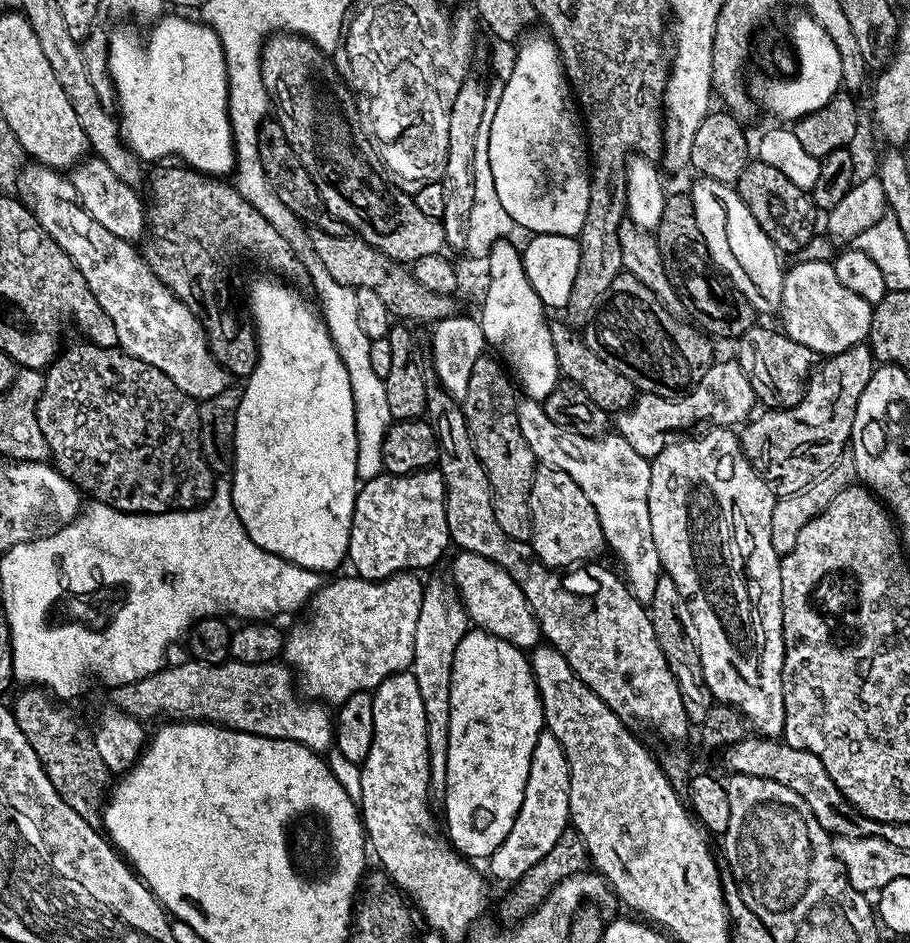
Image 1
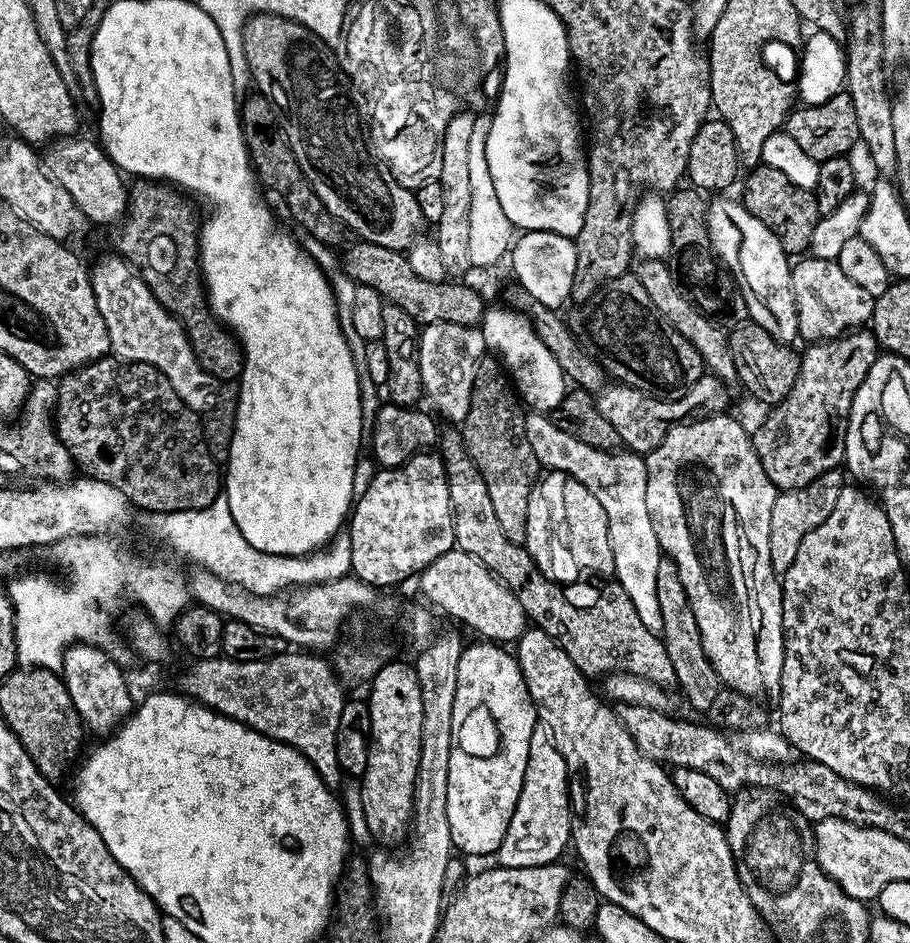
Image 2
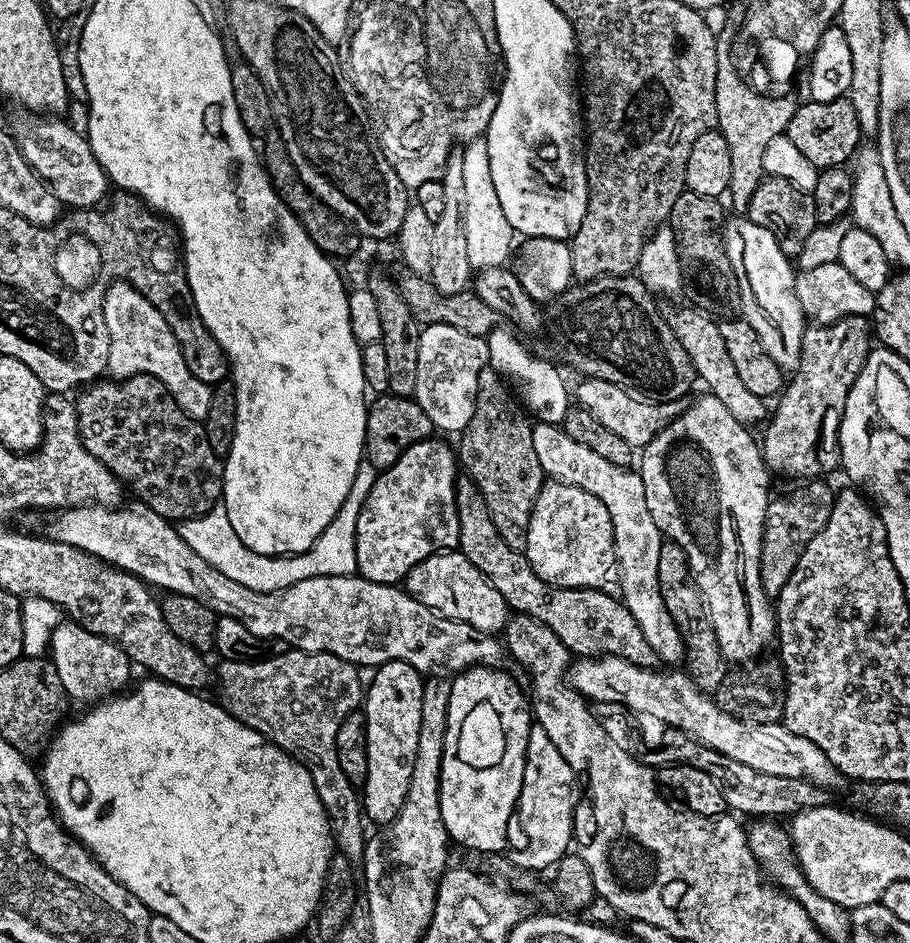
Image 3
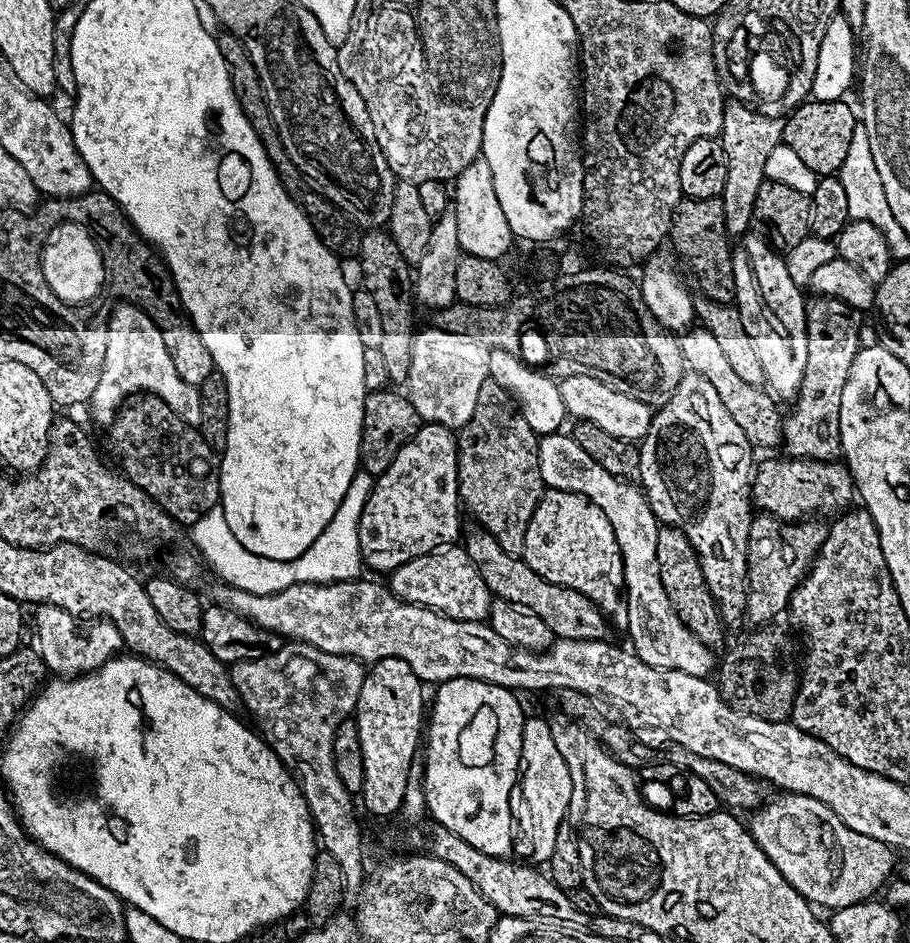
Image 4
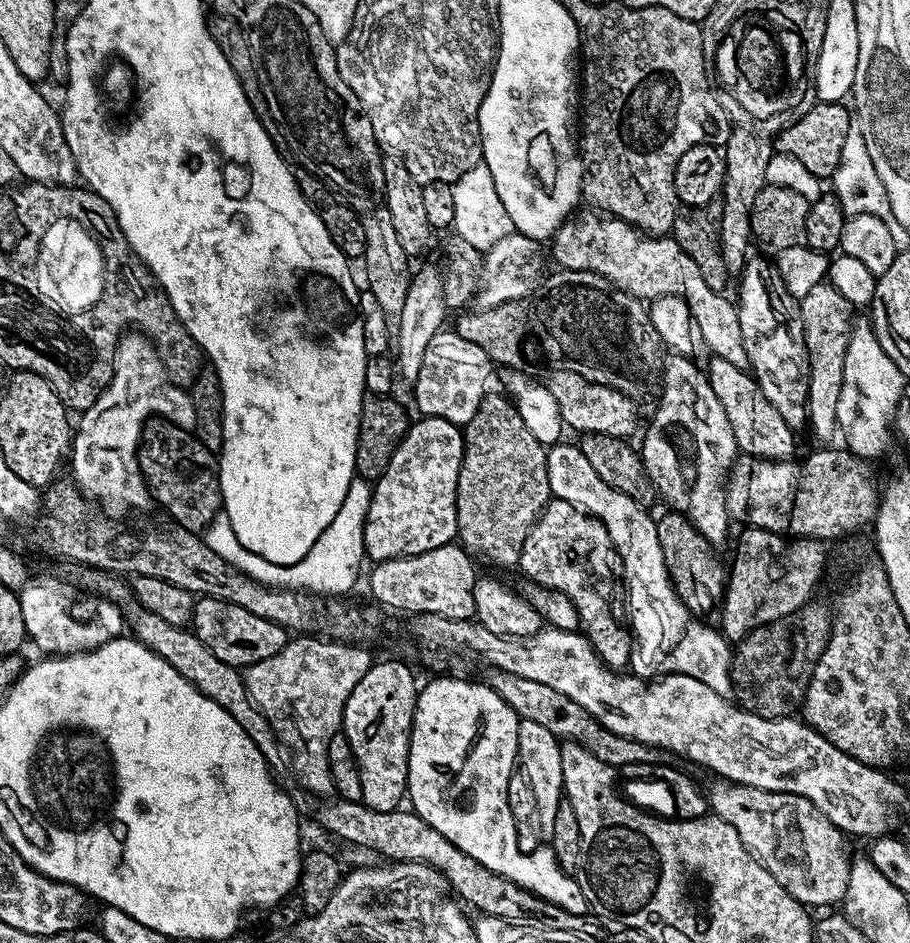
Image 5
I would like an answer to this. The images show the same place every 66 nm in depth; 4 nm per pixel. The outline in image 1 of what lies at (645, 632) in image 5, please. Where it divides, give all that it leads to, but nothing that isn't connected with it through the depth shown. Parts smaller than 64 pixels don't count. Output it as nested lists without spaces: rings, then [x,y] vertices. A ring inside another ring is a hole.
[[[521,399],[516,405],[516,413],[518,414],[518,426],[522,430],[522,438],[526,438],[526,446],[530,446],[530,450],[536,455],[537,461],[541,465],[557,468],[566,474],[570,474],[570,478],[574,478],[574,482],[578,482],[578,486],[582,486],[582,494],[586,494],[586,498],[590,498],[590,506],[594,506],[594,510],[598,514],[598,522],[604,531],[604,543],[610,549],[616,551],[618,559],[624,563],[624,573],[626,583],[630,587],[631,592],[635,594],[640,603],[647,604],[654,596],[654,586],[658,586],[658,578],[662,575],[660,559],[658,558],[658,546],[654,546],[654,534],[650,530],[650,506],[648,505],[648,495],[650,494],[650,470],[652,465],[649,457],[638,454],[638,450],[634,450],[634,446],[630,446],[630,442],[626,442],[619,434],[605,434],[599,438],[595,436],[583,436],[577,432],[572,432],[568,428],[558,426],[554,422],[550,422],[550,418],[546,418],[543,403],[539,400]]]

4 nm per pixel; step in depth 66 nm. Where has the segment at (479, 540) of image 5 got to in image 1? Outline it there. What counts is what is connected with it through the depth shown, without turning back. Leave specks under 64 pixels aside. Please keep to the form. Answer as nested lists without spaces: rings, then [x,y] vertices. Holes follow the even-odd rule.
[[[491,355],[480,356],[470,370],[470,382],[462,401],[464,417],[470,430],[470,438],[474,442],[474,450],[490,482],[494,522],[498,522],[498,526],[502,526],[502,530],[505,534],[510,534],[510,538],[531,541],[530,490],[538,461],[530,446],[526,446],[526,438],[522,438],[522,430],[518,426],[517,385],[509,369],[495,355]]]

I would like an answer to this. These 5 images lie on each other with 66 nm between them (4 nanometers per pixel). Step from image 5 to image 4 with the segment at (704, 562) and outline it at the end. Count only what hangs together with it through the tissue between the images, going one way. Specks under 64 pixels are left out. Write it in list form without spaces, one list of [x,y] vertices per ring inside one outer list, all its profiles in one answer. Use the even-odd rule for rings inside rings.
[[[667,526],[657,527],[656,533],[658,534],[660,577],[662,587],[670,598],[670,605],[699,642],[704,643],[711,650],[719,650],[718,648],[724,644],[726,625],[720,616],[720,607],[716,604],[716,599],[710,594],[710,586],[706,586],[706,578],[702,574],[698,554],[694,546],[690,546],[690,538],[686,538],[682,530]]]

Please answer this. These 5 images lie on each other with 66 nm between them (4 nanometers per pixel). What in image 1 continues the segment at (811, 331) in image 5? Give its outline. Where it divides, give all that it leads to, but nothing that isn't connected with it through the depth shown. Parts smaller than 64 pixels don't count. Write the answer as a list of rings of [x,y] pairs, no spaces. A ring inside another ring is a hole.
[[[867,343],[850,346],[850,350],[842,350],[838,354],[821,359],[815,365],[805,386],[803,398],[793,408],[761,411],[760,417],[757,415],[749,419],[739,429],[740,445],[746,458],[752,463],[754,470],[758,470],[758,474],[774,486],[777,497],[802,491],[835,466],[839,456],[849,447],[854,414],[858,410],[858,398],[862,398],[862,390],[866,390],[866,382],[870,382],[873,371],[874,357],[871,347]]]

